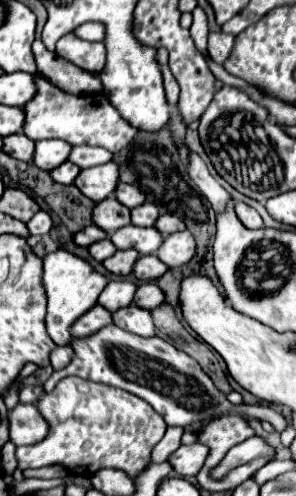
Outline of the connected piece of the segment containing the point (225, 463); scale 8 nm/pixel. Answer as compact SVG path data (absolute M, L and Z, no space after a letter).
M254 436L254 438L250 438L250 440L246 440L246 442L238 444L238 446L234 446L232 450L228 450L228 454L226 454L226 456L220 460L220 464L210 472L210 476L212 476L214 480L222 480L232 468L242 466L242 464L250 462L252 458L258 458L260 454L264 454L264 456L270 458L270 460L274 460L274 448L268 446L268 444L264 442L264 438Z

